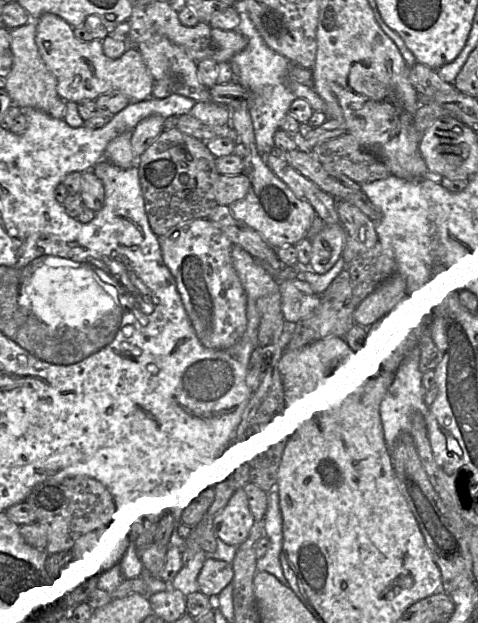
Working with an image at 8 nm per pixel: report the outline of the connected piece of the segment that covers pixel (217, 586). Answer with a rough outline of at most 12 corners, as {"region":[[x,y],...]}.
{"region":[[203,560],[197,590],[212,599],[234,577],[230,563]]}

